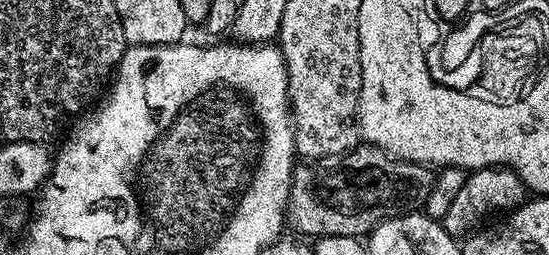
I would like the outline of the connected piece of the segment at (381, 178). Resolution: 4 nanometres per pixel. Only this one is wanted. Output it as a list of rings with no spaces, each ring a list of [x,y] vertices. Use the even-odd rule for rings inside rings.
[[[357,145],[351,151],[339,156],[327,165],[297,166],[292,180],[292,198],[288,200],[290,223],[301,231],[299,234],[312,235],[354,235],[364,237],[375,227],[396,216],[407,215],[410,209],[419,208],[428,200],[432,189],[434,171],[423,163],[412,163],[408,159],[397,159],[380,147]]]

